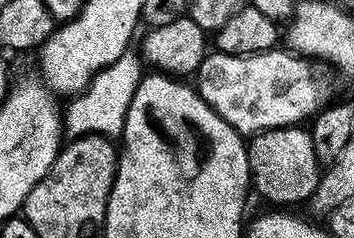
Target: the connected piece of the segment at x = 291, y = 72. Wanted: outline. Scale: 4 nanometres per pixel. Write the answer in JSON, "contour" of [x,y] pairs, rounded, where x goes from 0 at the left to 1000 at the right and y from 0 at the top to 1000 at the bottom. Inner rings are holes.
{"contour":[[[814,206],[746,214],[729,231],[590,223],[554,298],[551,361],[573,424],[585,424],[585,441],[596,441],[596,458],[607,458],[607,475],[619,475],[630,508],[641,508],[641,525],[664,538],[684,576],[712,576],[729,550],[859,521],[895,479],[912,420],[907,420],[907,349],[895,336],[893,290],[881,277],[893,282],[864,235],[842,231]]]}

